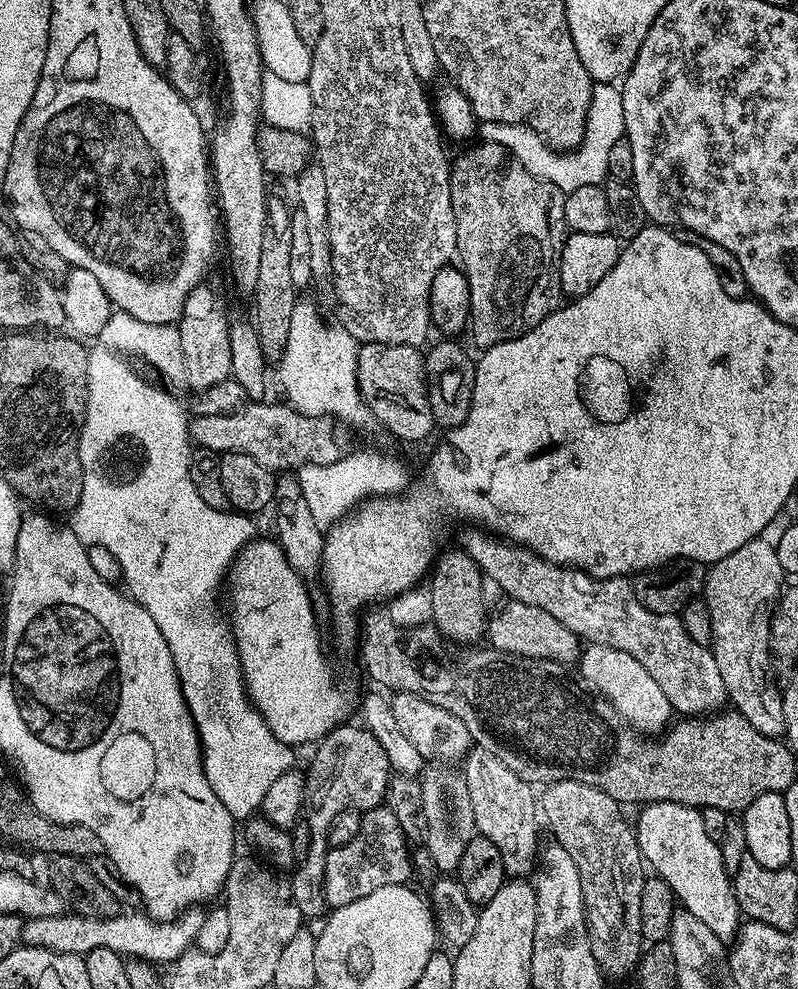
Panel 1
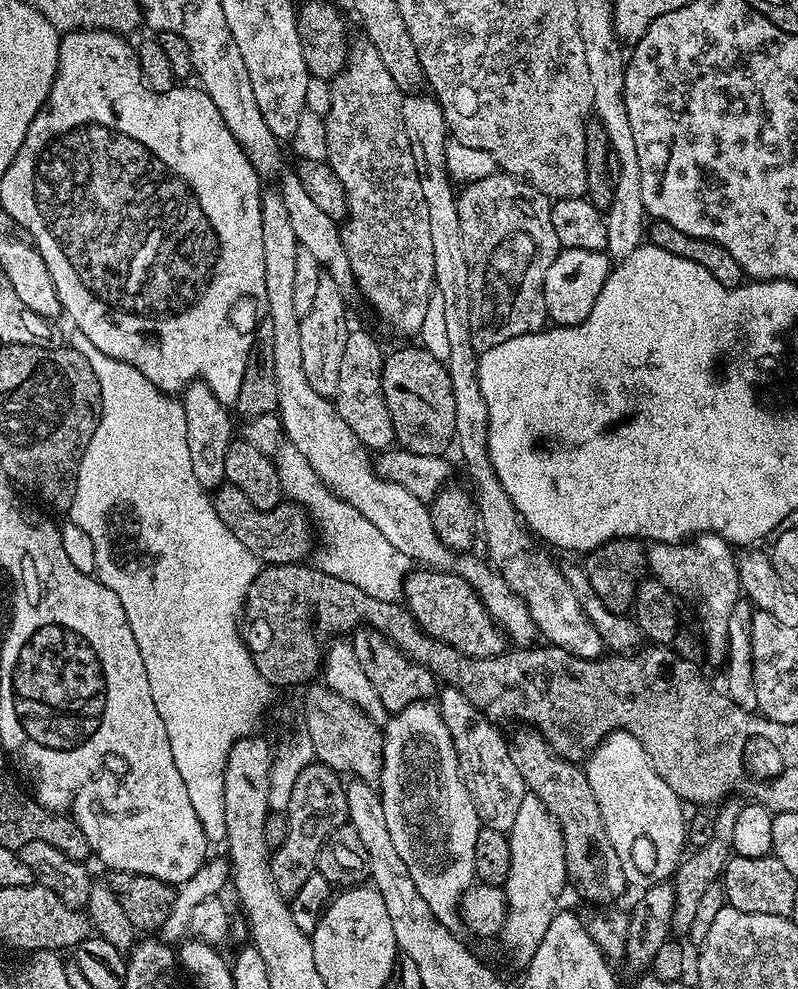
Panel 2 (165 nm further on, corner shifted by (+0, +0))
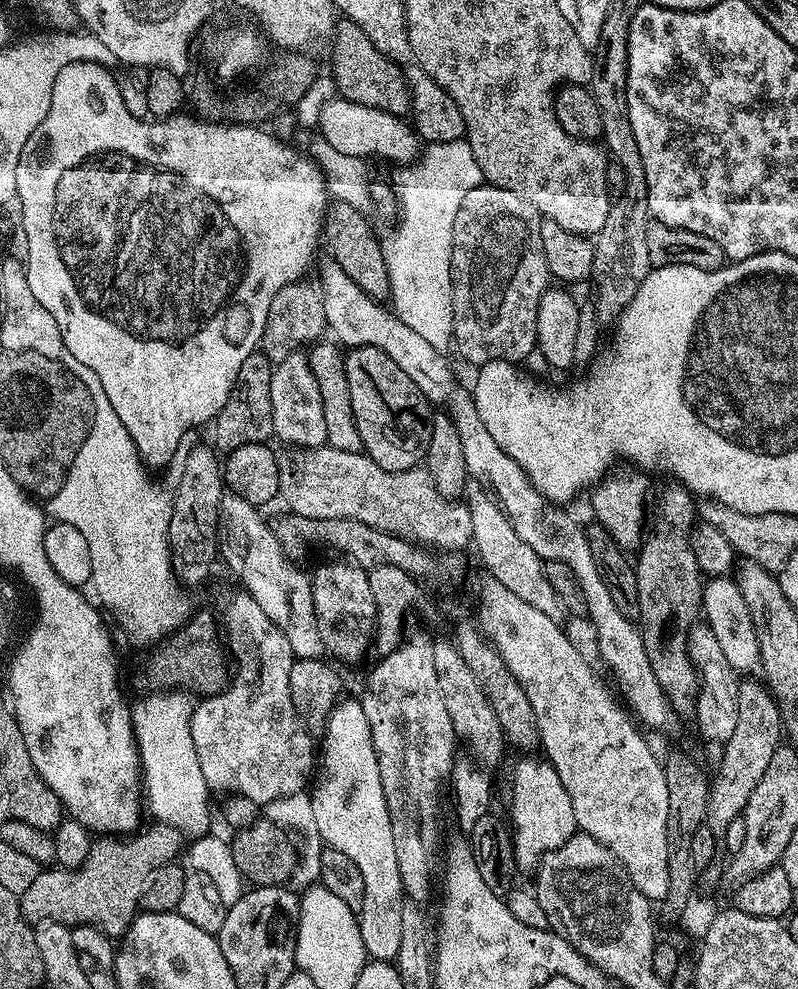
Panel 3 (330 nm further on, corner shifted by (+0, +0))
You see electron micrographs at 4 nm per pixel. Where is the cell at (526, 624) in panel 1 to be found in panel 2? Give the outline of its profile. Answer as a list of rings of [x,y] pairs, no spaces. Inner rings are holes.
[[[420,566],[404,578],[403,603],[422,631],[468,657],[496,657],[506,650],[506,638],[470,583],[451,571]]]

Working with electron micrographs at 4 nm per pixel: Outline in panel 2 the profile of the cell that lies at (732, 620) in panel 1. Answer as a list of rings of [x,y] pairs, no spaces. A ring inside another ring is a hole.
[[[701,534],[678,544],[649,543],[646,555],[648,558],[647,571],[658,582],[665,584],[677,597],[686,596],[696,603],[696,612],[700,615],[700,632],[704,635],[704,652],[708,655],[710,663],[723,665],[728,658],[727,622],[730,620],[730,612],[734,609],[734,604],[742,599],[736,565],[738,556],[733,545],[715,534]]]

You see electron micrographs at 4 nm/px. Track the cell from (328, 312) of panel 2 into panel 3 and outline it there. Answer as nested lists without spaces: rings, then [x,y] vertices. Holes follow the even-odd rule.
[[[303,351],[290,353],[273,367],[270,378],[270,410],[274,414],[272,431],[277,441],[280,439],[282,443],[293,444],[302,450],[328,444],[322,394]]]

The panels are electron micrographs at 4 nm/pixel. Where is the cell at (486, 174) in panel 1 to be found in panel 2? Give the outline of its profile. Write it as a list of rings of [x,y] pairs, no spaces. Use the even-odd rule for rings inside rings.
[[[495,174],[465,183],[456,197],[458,222],[462,226],[462,246],[470,270],[470,338],[477,353],[490,350],[510,338],[541,331],[548,320],[544,301],[544,279],[550,262],[561,252],[552,221],[553,201],[524,180]]]

